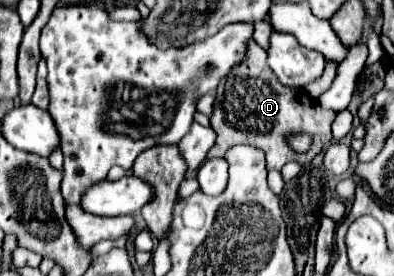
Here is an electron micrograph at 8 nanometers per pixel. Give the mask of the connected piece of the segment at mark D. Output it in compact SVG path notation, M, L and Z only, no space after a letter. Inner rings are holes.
M250 43L248 59L246 59L246 73L236 73L224 79L218 85L218 103L212 115L212 127L216 131L216 145L208 151L208 159L224 157L224 153L238 145L254 145L266 151L268 169L282 169L288 161L312 161L322 147L332 141L330 125L336 119L336 111L322 109L306 91L282 87L278 83L274 71L266 63L266 51L258 43ZM294 133L308 133L312 135L312 145L306 153L296 153L288 143L286 137Z

